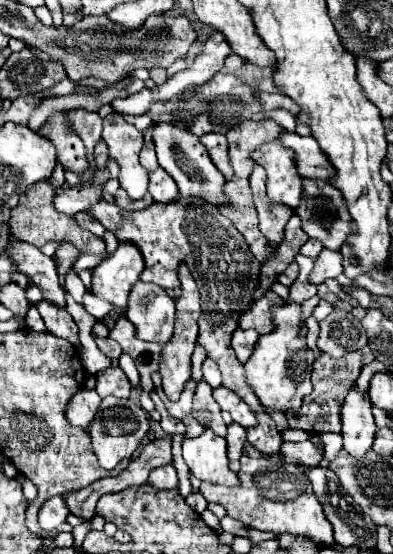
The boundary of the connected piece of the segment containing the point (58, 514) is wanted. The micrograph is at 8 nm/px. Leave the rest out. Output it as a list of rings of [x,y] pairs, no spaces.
[[[50,497],[46,503],[42,503],[42,507],[38,511],[40,525],[46,531],[54,531],[60,523],[64,523],[64,519],[66,519],[68,513],[70,511],[68,511],[66,503],[62,501],[62,497]]]

